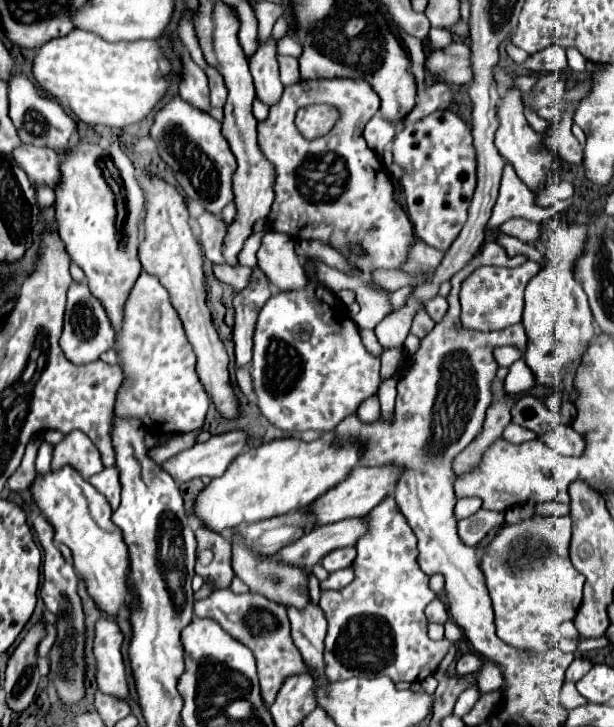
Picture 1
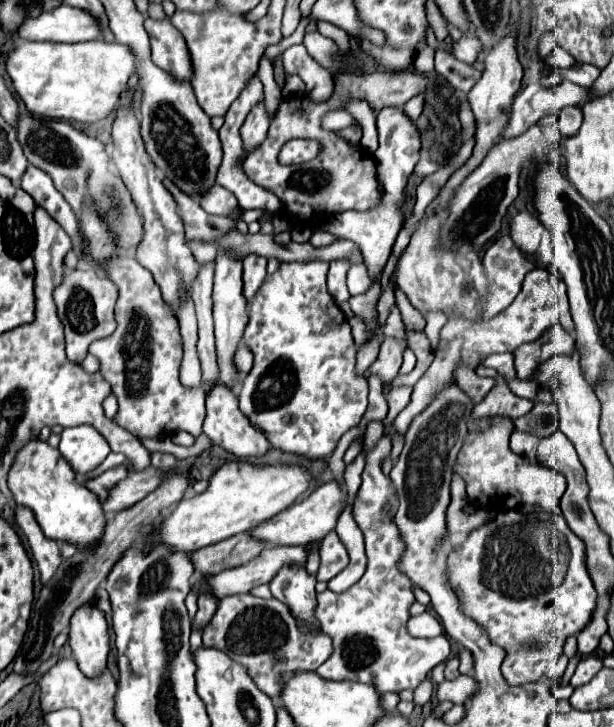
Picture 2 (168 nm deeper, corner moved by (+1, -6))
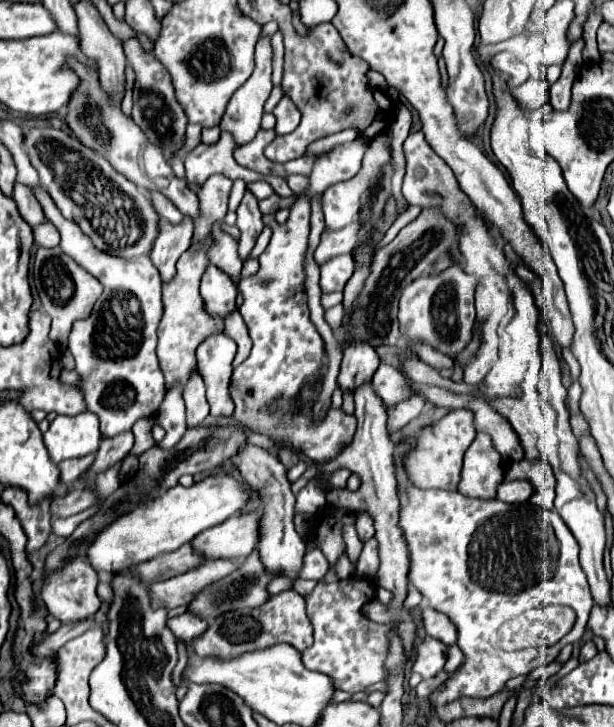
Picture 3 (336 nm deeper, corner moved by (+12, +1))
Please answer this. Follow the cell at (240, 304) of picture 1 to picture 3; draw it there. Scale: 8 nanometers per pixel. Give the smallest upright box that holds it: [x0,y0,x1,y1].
[236,189,264,261]

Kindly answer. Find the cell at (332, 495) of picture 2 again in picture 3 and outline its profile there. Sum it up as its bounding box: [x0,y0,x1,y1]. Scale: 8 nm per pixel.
[192,513,258,559]

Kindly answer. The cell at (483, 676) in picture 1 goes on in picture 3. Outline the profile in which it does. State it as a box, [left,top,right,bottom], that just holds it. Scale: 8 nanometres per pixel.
[420,605,456,645]

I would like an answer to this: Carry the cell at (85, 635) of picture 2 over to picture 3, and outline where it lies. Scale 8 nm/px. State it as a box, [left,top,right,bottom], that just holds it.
[40,557,100,623]

